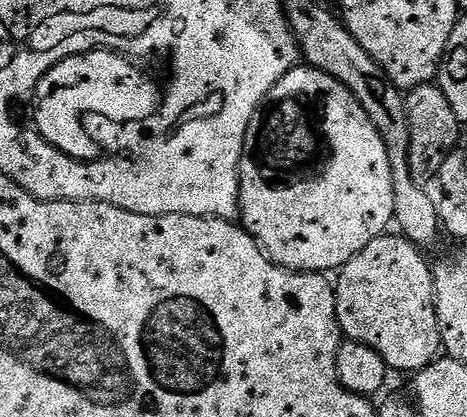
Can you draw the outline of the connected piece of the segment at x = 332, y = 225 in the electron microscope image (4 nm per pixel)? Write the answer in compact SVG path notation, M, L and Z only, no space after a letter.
M304 63L298 64L296 69L287 71L275 87L271 87L269 94L265 96L265 103L261 106L257 116L251 119L245 136L243 147L243 159L241 160L241 212L240 224L254 237L269 255L269 260L274 265L280 265L283 269L291 269L294 273L323 273L340 270L346 265L367 243L371 243L376 237L386 232L388 225L394 224L393 212L395 211L395 187L391 173L391 159L387 155L387 147L379 135L379 131L371 123L367 111L351 95L351 91L343 83L339 83L331 75L314 69Z

